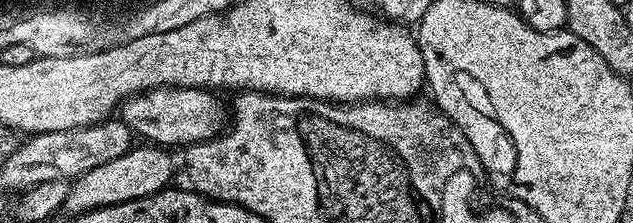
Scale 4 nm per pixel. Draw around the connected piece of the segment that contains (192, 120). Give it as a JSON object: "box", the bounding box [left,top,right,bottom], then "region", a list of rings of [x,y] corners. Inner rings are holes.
{"box":[118,85,226,147],"region":[[[154,85],[142,93],[133,93],[118,109],[119,120],[125,121],[145,142],[165,147],[187,147],[194,141],[206,141],[226,129],[226,101],[211,89],[181,85]]]}

